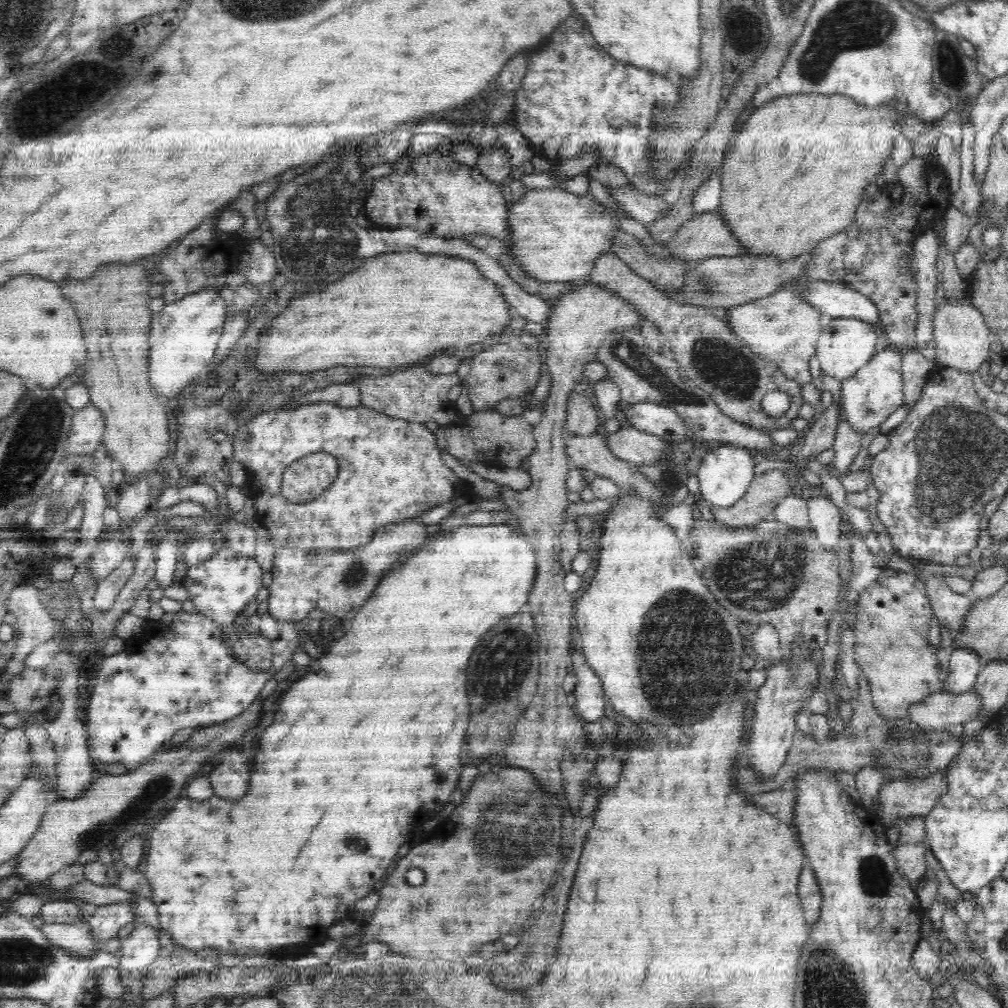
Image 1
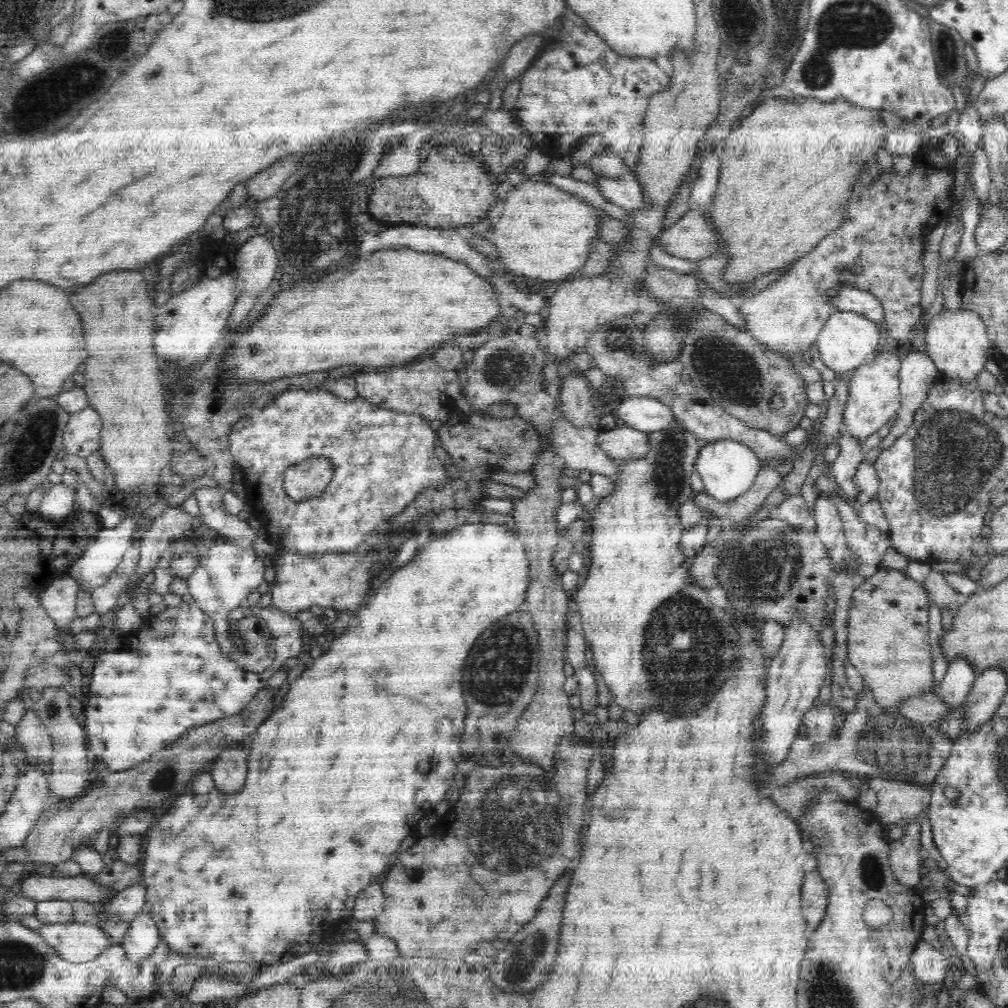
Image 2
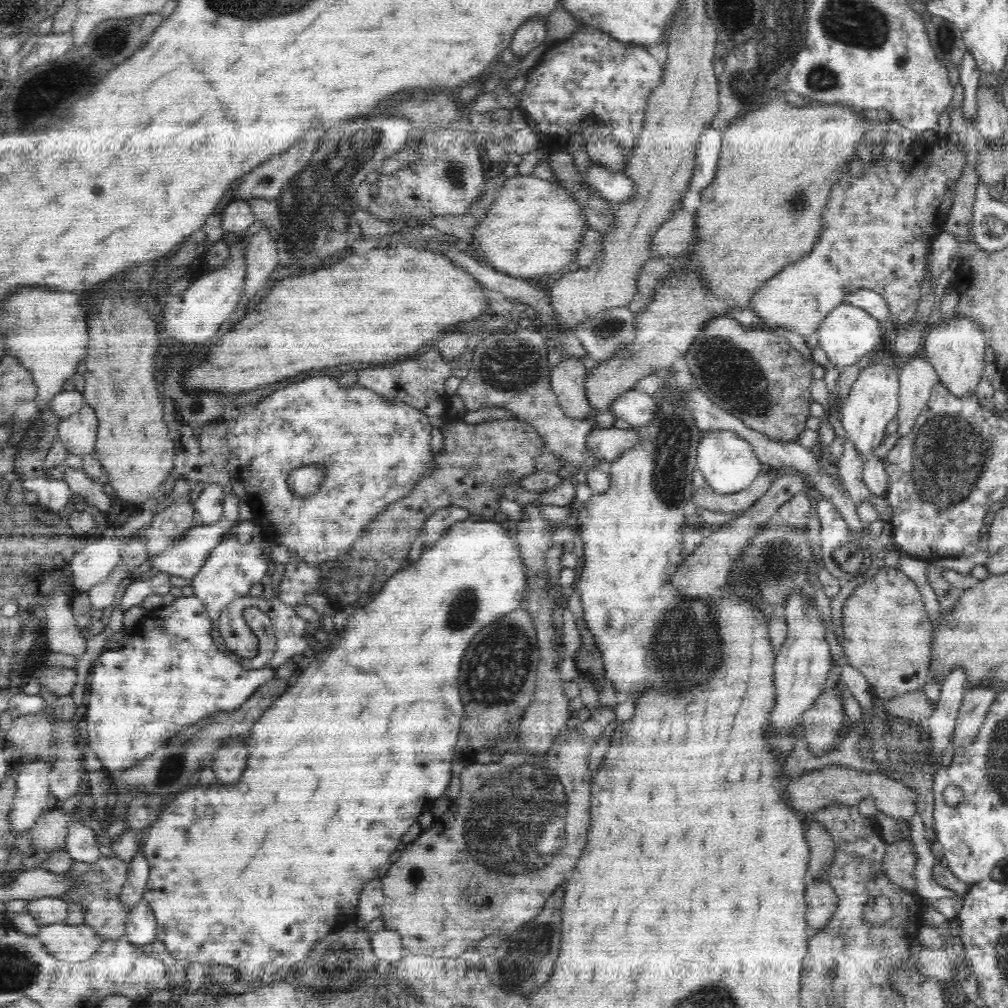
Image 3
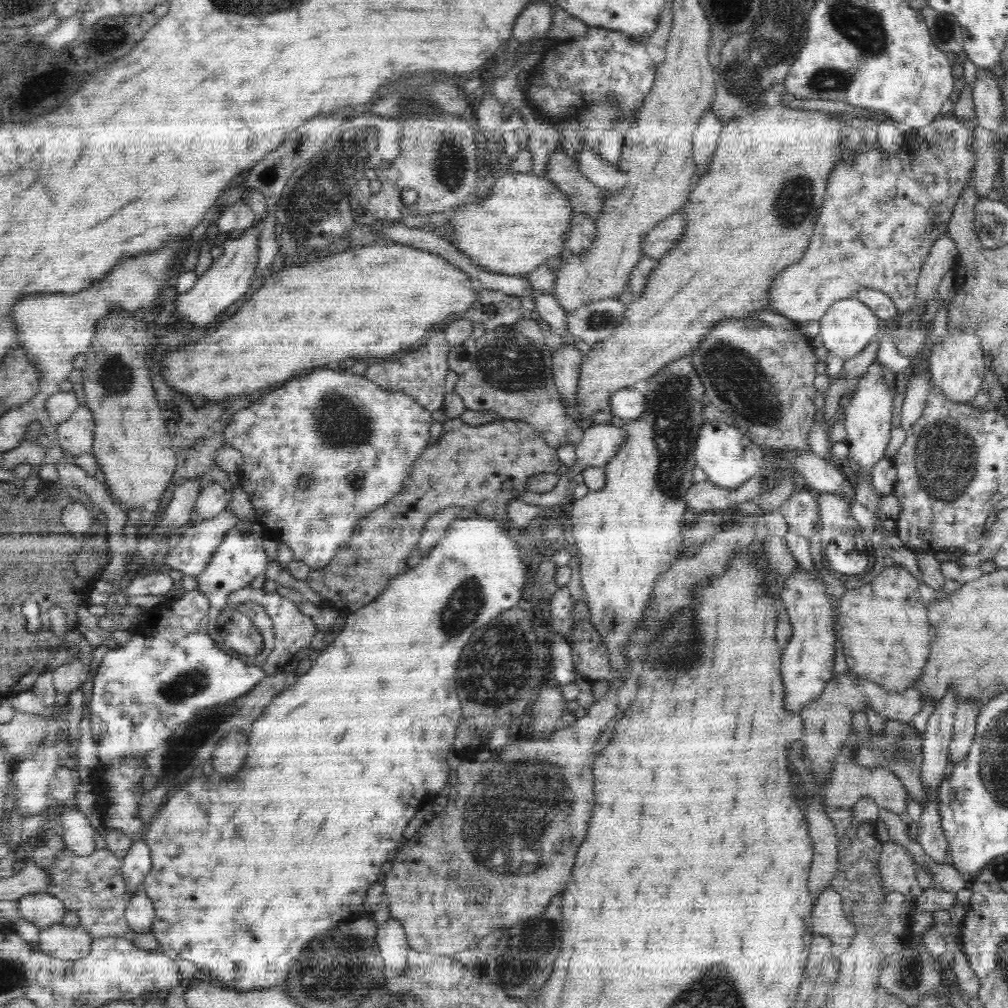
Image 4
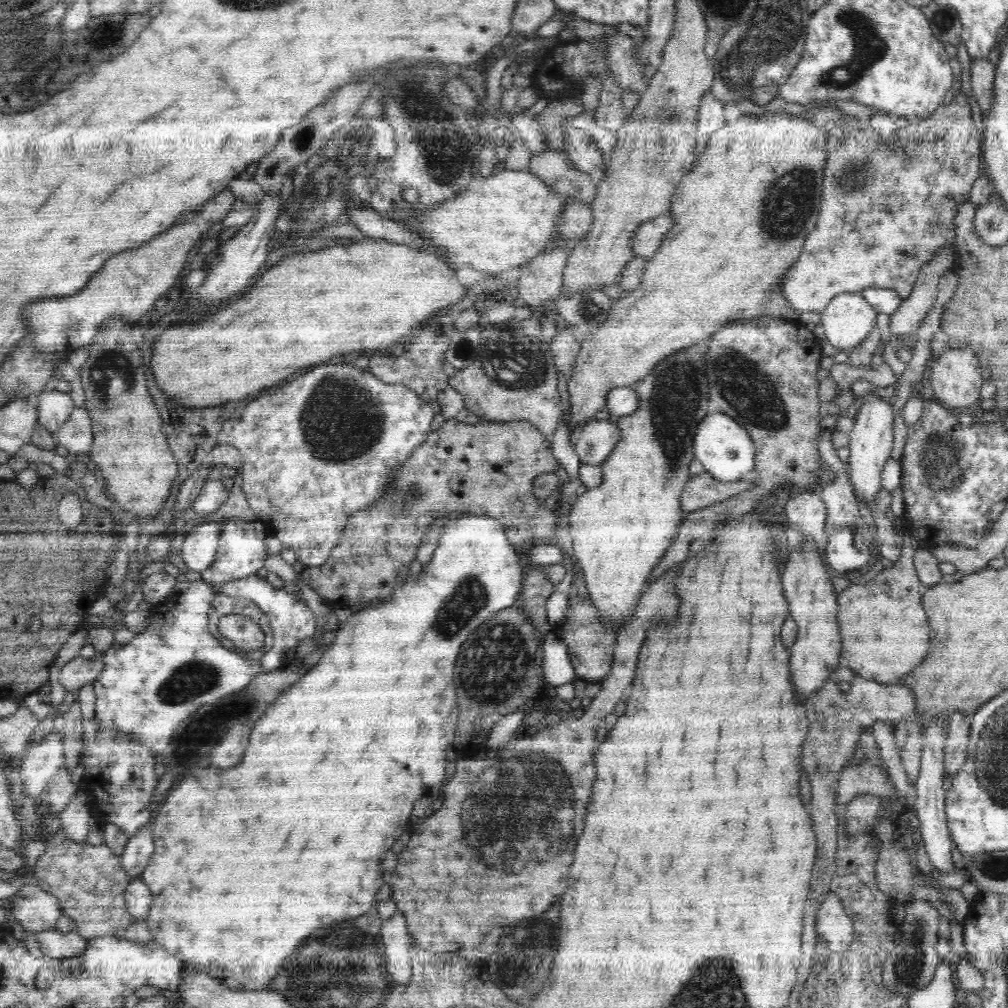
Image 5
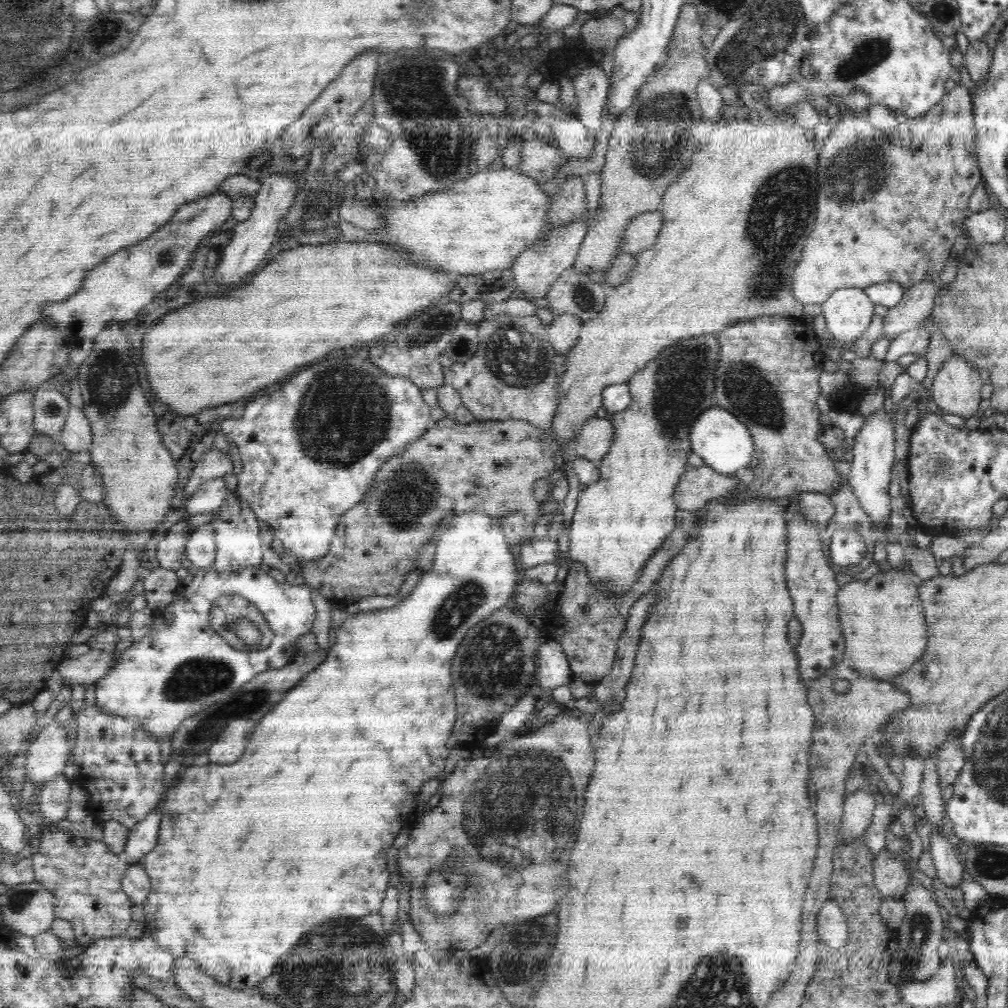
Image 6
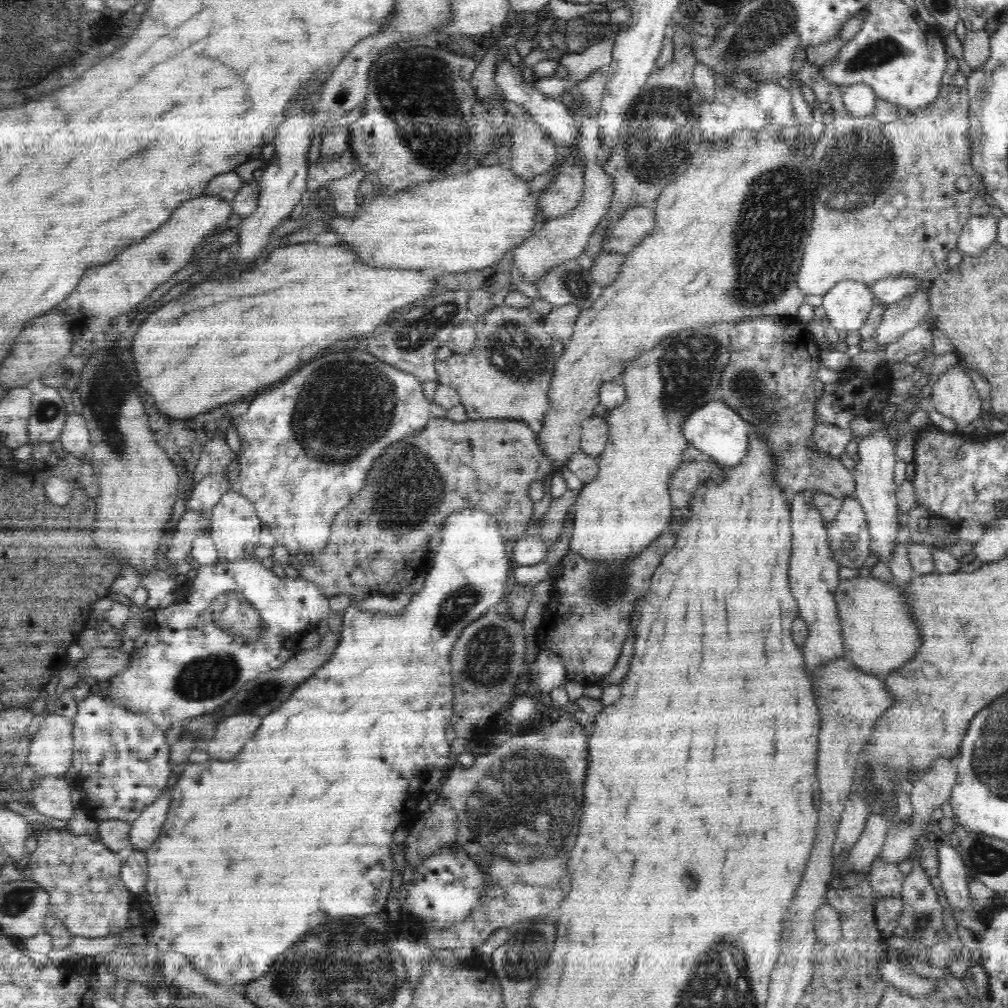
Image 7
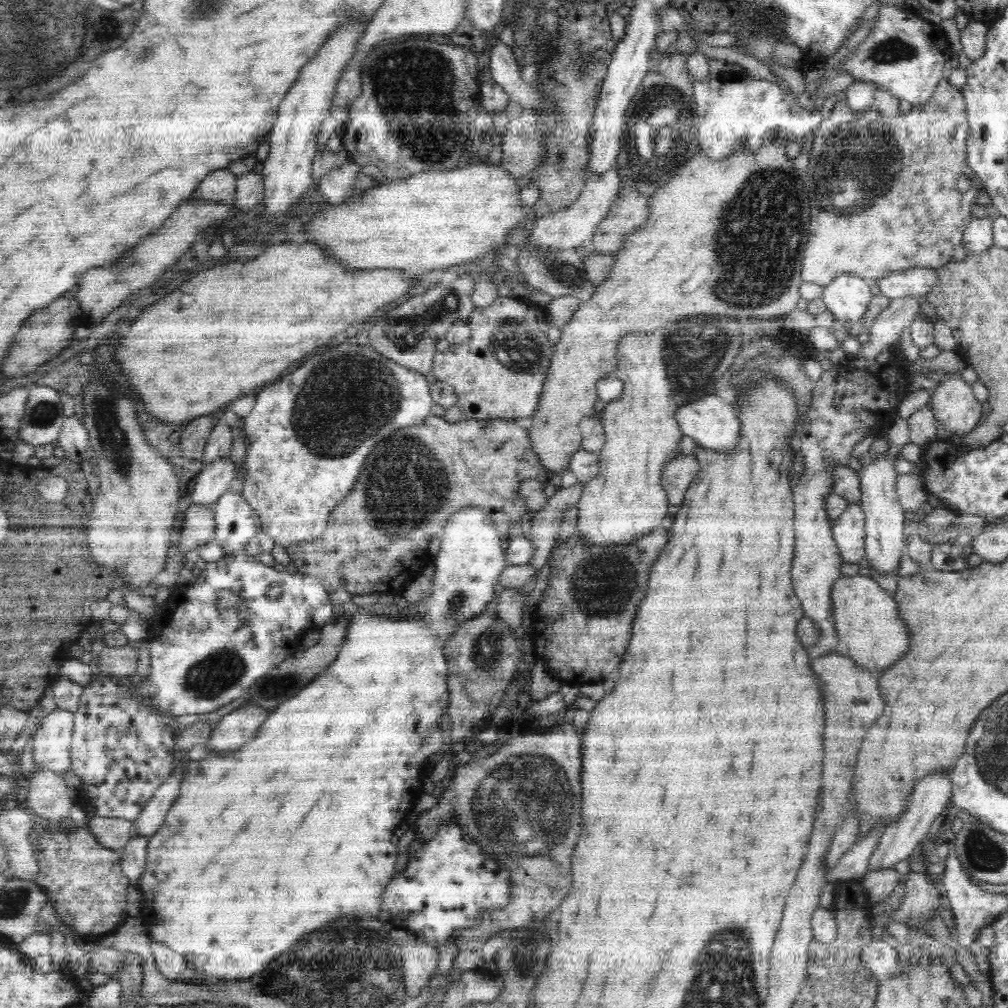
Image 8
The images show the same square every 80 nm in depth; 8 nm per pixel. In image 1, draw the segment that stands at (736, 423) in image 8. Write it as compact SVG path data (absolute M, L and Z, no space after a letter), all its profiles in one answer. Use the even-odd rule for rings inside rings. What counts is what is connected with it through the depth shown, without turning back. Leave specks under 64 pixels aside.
M713 444L698 466L697 479L699 492L703 498L716 507L730 507L746 494L754 476L754 466L758 461L753 459L753 452L746 447L735 445L721 446Z

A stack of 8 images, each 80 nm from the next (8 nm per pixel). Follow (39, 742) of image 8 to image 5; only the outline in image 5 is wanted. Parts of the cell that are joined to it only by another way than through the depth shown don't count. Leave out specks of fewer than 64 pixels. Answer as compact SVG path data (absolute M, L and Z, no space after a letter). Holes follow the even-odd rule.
M55 730L46 735L40 743L31 745L19 757L20 777L23 793L33 798L36 804L44 802L48 782L58 771L64 769L64 747L62 733Z

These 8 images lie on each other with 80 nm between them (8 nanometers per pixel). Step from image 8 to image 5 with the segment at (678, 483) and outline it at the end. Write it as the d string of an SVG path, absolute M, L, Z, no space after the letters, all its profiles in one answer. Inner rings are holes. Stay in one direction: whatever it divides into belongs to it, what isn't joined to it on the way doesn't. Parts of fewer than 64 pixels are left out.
M709 472L700 476L691 477L684 486L681 498L681 510L687 513L694 512L716 503L726 502L752 486L752 477L743 478L736 482L720 482Z

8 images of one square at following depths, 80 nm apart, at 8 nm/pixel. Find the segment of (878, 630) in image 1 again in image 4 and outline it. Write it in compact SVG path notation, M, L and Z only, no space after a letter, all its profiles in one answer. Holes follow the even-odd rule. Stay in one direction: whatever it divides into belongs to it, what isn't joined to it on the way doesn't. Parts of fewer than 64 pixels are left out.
M896 564L891 568L884 567L882 572L874 577L870 584L864 583L860 588L844 593L838 604L839 624L842 627L839 638L841 638L843 644L842 652L844 653L850 672L856 674L859 678L879 684L882 688L885 688L888 693L902 693L904 690L907 690L906 688L917 687L916 682L920 680L920 676L922 676L922 672L924 672L924 664L926 664L928 654L930 654L931 631L929 621L927 620L927 610L920 596L919 583L913 575Z

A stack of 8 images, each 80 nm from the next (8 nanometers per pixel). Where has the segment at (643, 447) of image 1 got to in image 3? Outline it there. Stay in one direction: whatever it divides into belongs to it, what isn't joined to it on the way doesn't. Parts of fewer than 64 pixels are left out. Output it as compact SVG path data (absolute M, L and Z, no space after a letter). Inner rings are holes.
M597 426L588 434L586 445L590 447L590 451L594 451L594 455L602 462L611 463L626 450L638 446L640 435L636 428L620 429L616 427L599 428Z

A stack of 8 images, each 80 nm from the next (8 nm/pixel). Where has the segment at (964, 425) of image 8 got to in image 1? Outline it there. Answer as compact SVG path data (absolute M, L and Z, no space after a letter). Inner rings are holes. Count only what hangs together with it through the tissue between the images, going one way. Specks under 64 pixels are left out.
M964 280L964 282L967 283L967 291L964 297L948 300L944 299L939 303L936 309L934 314L934 343L936 343L938 366L971 374L971 372L980 369L984 362L990 360L990 355L988 354L990 354L990 343L994 341L994 335L990 332L990 327L986 324L984 315L980 312L980 309L974 307L974 305L968 301L968 291L971 290L971 288L968 280Z

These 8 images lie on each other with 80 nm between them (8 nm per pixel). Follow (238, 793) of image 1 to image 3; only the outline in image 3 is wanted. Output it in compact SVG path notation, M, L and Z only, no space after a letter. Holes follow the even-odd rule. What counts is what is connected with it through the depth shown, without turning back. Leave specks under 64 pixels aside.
M226 738L214 755L212 769L220 784L238 784L242 778L242 770L246 768L246 762L248 762L248 750L244 746L244 740L238 742Z

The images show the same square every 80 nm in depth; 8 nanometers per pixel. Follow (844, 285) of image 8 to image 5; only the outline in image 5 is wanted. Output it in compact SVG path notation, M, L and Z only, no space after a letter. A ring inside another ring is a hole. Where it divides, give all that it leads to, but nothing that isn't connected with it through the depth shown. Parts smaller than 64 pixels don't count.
M842 292L821 314L824 336L830 346L849 353L877 326L877 310L859 292Z

